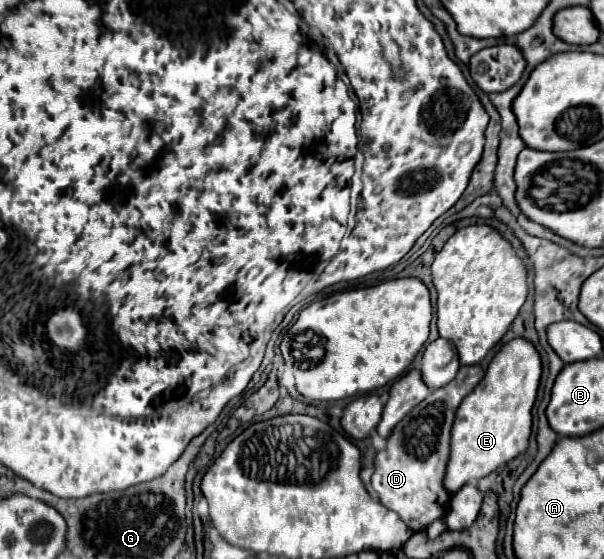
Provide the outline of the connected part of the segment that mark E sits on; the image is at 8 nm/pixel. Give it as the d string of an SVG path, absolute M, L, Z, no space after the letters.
M512 338L492 358L484 378L464 398L452 426L452 452L446 470L448 492L480 480L528 448L532 434L532 406L542 376L542 358L528 338Z

